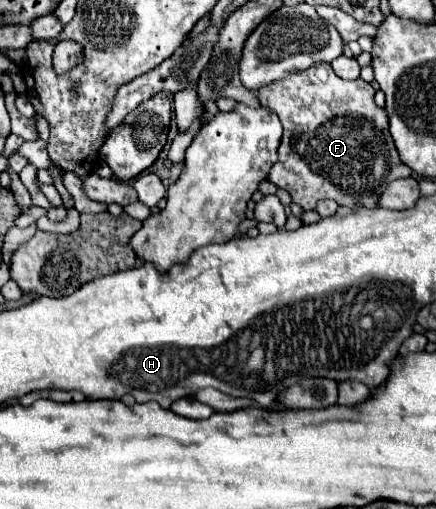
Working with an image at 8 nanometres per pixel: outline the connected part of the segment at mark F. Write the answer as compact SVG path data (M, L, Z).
M315 63L307 71L291 73L257 91L263 105L273 109L283 125L279 161L271 167L267 181L285 189L303 209L315 209L321 199L335 199L343 207L377 207L377 197L387 183L409 177L413 171L399 161L393 137L389 135L387 111L373 101L375 89L361 77L347 81L335 75L329 63Z

